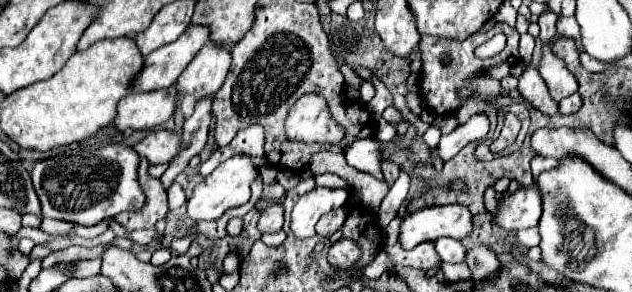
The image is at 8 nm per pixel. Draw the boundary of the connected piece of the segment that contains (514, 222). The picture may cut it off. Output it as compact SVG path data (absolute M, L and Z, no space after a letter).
M525 187L515 193L505 191L503 199L497 203L499 213L495 215L495 221L507 229L507 231L519 231L527 227L535 227L539 223L543 205L541 205L541 193L537 187Z

